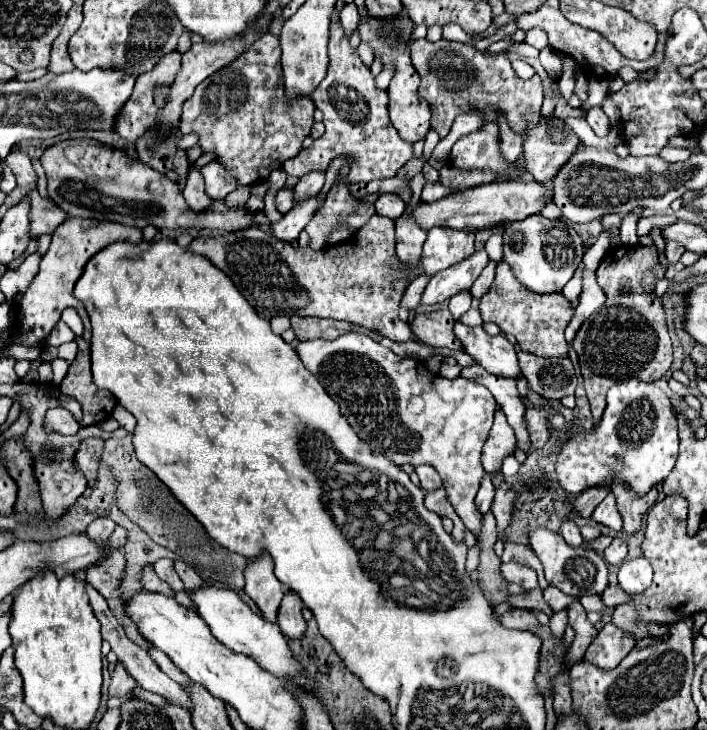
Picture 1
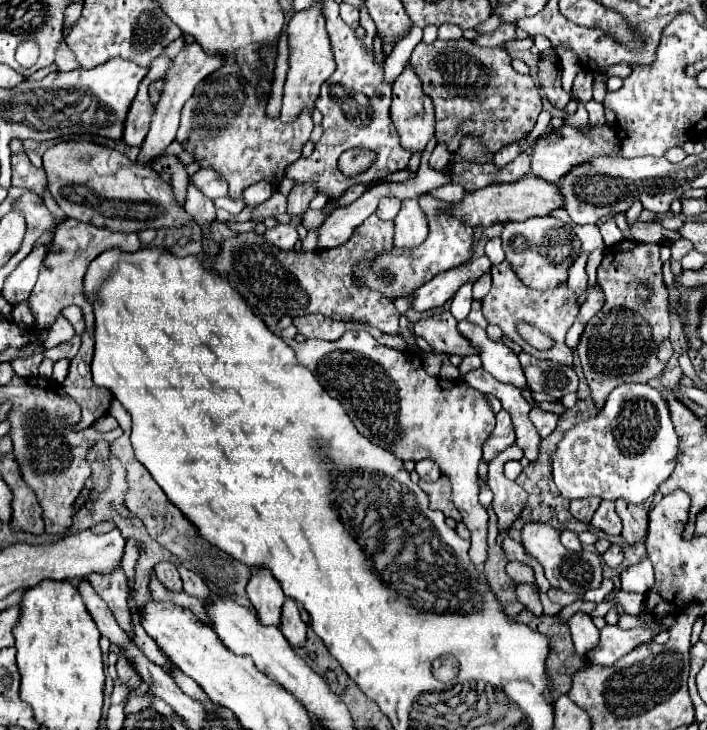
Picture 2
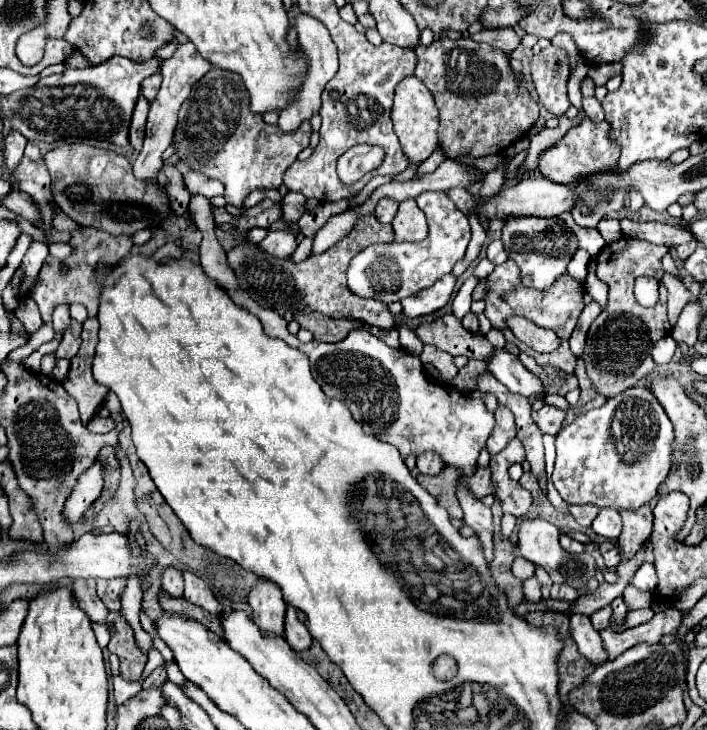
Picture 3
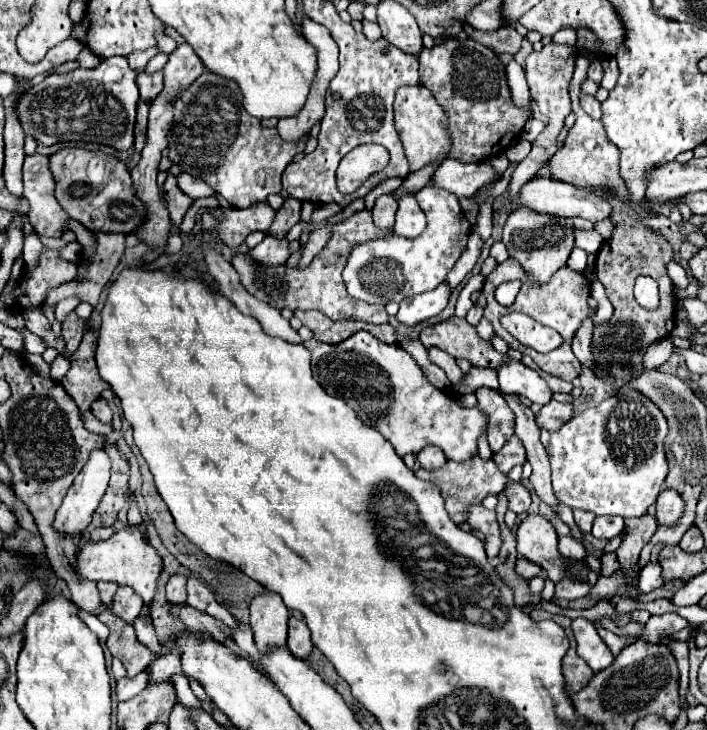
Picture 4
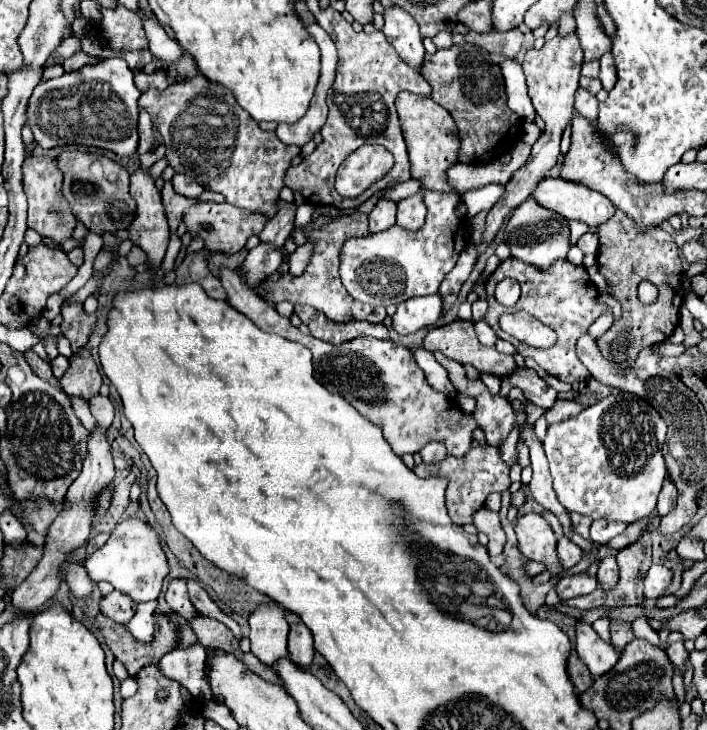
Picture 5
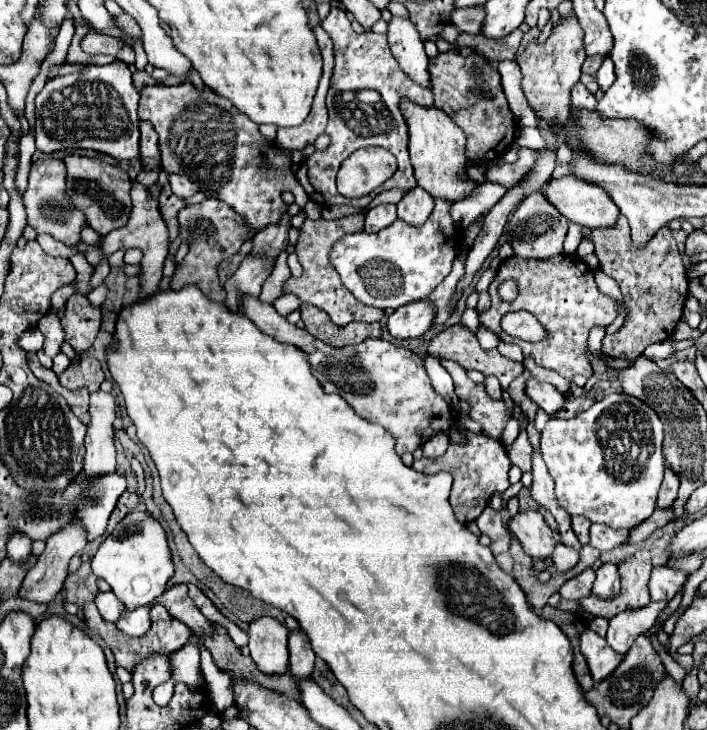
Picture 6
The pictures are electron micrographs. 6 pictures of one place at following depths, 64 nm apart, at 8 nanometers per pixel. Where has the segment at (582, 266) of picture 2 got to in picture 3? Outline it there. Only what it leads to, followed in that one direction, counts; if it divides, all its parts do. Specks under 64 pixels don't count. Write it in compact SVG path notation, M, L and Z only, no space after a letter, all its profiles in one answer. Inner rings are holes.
M580 250L572 256L570 264L568 264L568 274L578 280L578 282L584 282L586 280L586 272L588 272L588 260L590 260L590 254L586 250Z

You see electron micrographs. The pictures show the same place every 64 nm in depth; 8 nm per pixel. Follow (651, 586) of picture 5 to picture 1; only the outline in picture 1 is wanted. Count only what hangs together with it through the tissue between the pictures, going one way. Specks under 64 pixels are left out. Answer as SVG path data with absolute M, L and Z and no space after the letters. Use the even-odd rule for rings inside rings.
M646 558L626 560L618 572L620 586L630 594L640 594L652 584L652 566Z

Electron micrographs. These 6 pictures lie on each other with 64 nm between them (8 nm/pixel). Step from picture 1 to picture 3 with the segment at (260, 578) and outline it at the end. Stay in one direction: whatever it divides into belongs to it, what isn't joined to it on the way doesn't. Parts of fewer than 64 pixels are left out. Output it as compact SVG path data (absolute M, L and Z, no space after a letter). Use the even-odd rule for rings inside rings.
M258 580L256 588L248 596L248 604L252 606L252 622L260 628L260 632L264 632L264 636L284 636L286 602L282 600L282 592L276 584Z

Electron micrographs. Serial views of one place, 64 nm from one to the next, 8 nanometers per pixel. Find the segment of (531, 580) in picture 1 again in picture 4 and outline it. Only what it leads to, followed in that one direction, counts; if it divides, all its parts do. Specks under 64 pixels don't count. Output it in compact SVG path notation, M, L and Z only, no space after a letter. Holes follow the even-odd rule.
M520 558L520 560L516 562L516 572L520 572L520 576L524 576L526 580L530 580L530 578L538 576L538 574L542 572L542 568L540 568L538 564L530 562L530 560L524 560L524 558Z

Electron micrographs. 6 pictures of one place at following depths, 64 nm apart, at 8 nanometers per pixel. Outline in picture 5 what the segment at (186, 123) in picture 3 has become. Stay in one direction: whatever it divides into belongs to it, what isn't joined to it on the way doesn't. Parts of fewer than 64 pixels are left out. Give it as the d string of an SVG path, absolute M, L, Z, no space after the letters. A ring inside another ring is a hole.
M194 76L166 90L146 90L138 100L138 108L152 116L158 128L168 166L194 178L206 190L218 192L228 204L248 212L260 212L274 218L278 212L278 192L284 188L284 174L300 148L286 146L276 140L274 132L260 130L248 112L244 112L230 92L218 88L204 76Z

